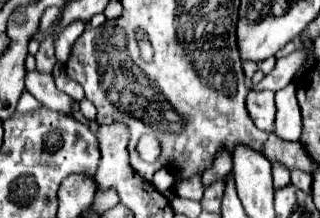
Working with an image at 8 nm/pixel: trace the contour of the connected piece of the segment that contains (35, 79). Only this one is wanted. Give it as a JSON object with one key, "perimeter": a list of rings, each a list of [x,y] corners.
{"perimeter":[[[28,71],[26,73],[26,89],[48,109],[52,111],[60,111],[68,117],[72,117],[72,107],[74,107],[74,99],[70,99],[66,93],[58,91],[54,85],[54,77],[52,75],[42,75],[38,71]]]}

